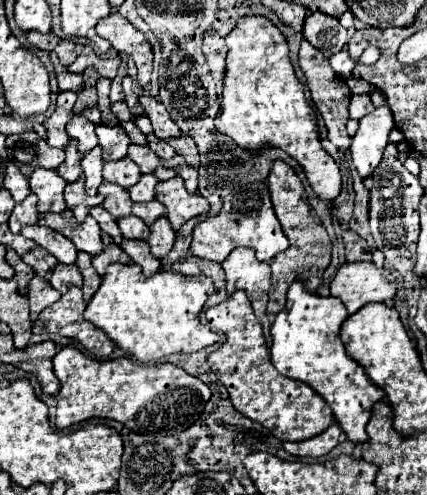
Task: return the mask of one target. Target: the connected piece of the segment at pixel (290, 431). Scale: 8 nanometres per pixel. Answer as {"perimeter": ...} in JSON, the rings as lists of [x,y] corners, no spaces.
{"perimeter":[[[234,292],[224,302],[208,308],[206,318],[226,336],[224,346],[208,354],[208,366],[226,386],[230,400],[240,414],[254,422],[260,422],[282,442],[318,436],[334,422],[332,410],[320,394],[316,394],[308,384],[300,380],[282,376],[270,364],[270,350],[264,344],[262,328],[244,292]]]}

